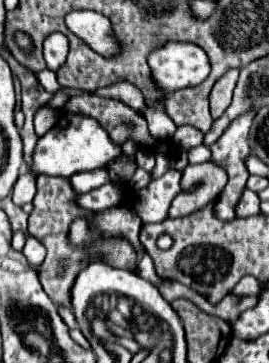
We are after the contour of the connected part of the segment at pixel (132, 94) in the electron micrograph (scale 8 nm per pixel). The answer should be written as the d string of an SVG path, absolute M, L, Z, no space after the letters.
M120 82L120 84L112 84L108 88L100 88L100 90L96 90L96 94L116 98L116 100L124 102L126 106L130 106L132 110L136 110L138 114L144 114L144 98L142 98L140 90L128 82Z

